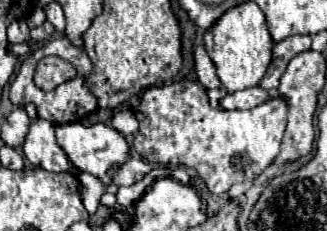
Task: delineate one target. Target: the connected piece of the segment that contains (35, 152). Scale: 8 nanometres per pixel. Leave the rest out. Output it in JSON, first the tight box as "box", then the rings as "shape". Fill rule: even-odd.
{"box":[22,119,72,173],"shape":[[[44,119],[32,121],[26,141],[22,145],[22,151],[24,151],[24,157],[34,167],[42,167],[46,171],[56,171],[56,173],[72,171],[72,163],[56,143],[54,125]]]}

